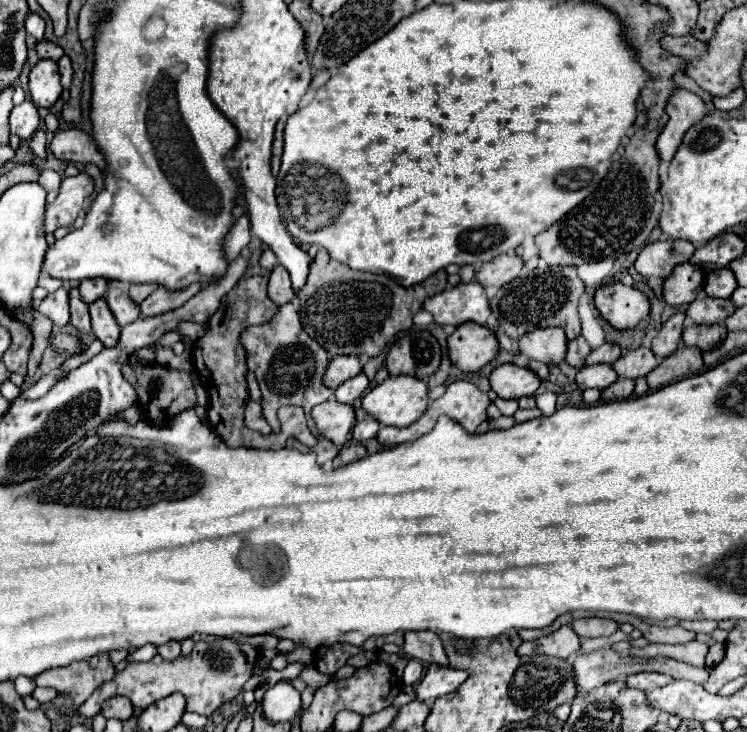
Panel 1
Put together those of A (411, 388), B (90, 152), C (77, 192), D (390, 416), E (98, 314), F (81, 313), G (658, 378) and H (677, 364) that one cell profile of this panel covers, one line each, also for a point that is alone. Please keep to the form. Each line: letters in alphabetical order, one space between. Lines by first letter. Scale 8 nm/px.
A D
B
C
E
F
G H

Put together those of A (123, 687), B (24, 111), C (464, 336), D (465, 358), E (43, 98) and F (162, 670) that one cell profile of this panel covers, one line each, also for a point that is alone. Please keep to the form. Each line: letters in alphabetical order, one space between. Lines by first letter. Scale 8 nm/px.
A F
B
C D
E

